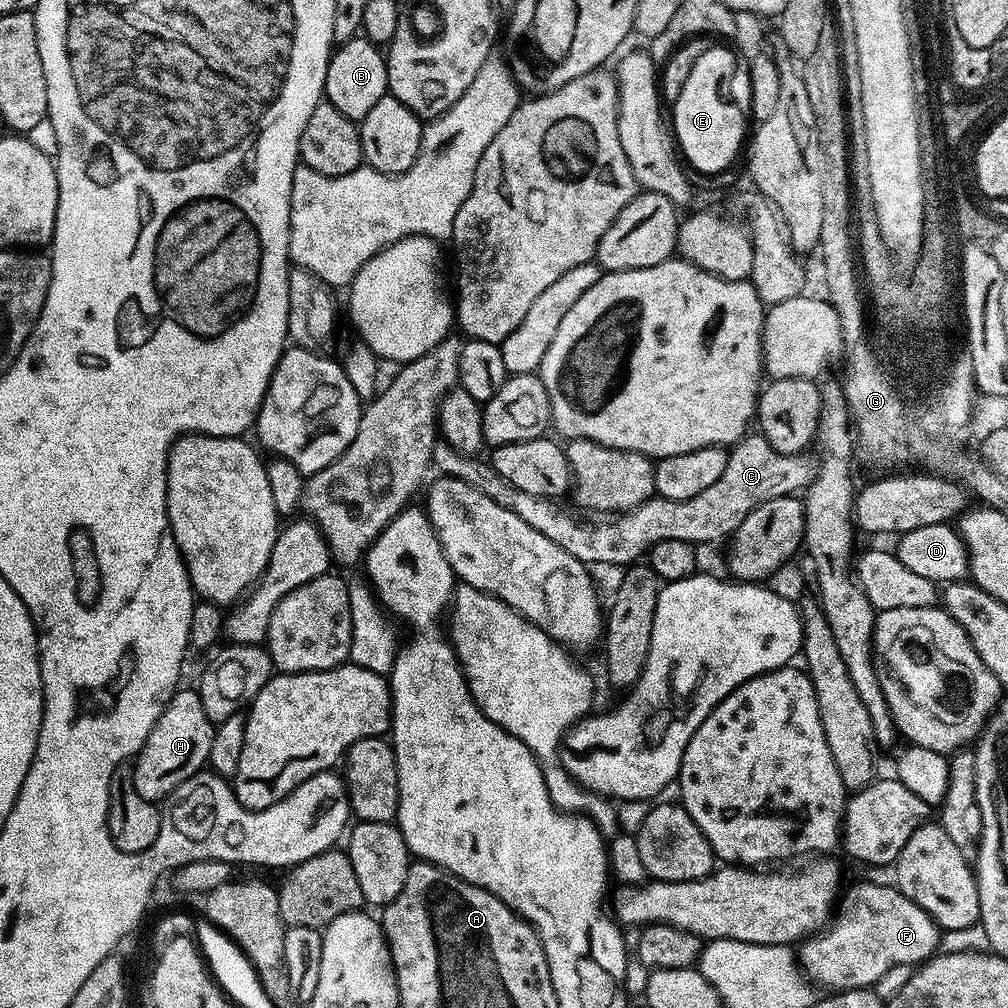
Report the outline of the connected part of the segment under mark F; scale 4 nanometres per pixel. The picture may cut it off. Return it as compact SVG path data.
M856 884L846 892L827 927L805 939L798 948L803 971L817 985L828 988L824 990L872 988L890 966L919 966L937 955L942 929L922 906L903 896L899 888Z

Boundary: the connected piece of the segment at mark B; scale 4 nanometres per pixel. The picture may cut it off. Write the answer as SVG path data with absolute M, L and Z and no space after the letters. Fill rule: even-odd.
M358 34L352 40L339 45L328 57L324 96L327 103L332 104L346 118L357 122L364 119L366 114L378 102L378 98L389 95L388 90L388 62L383 51L380 52L364 37Z

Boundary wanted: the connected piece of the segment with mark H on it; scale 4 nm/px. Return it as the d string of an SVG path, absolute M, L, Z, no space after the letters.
M181 687L134 757L131 765L134 790L147 800L163 801L175 788L182 786L186 778L195 776L207 765L213 731L214 721L206 714L199 691L195 687Z

